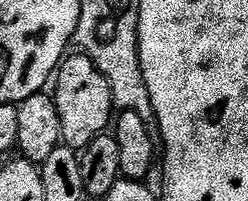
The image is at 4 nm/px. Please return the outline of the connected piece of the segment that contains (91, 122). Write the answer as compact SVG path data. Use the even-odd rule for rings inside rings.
M76 51L60 62L60 67L54 74L55 85L54 100L60 120L60 140L68 148L82 151L95 137L101 136L107 130L104 129L107 125L109 128L113 124L114 106L110 83L106 83L102 71L94 67L90 58Z

